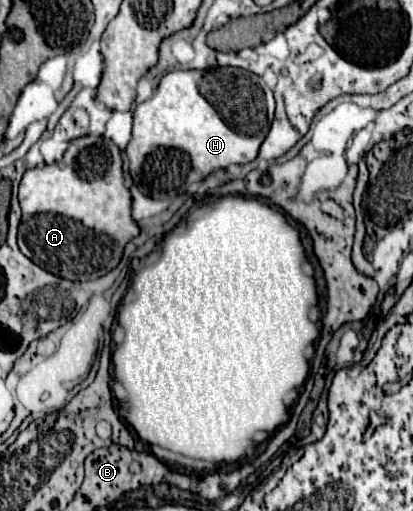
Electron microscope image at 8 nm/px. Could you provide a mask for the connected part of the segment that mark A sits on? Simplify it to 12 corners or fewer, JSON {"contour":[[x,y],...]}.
{"contour":[[119,147],[25,171],[19,249],[89,281],[139,235]]}

